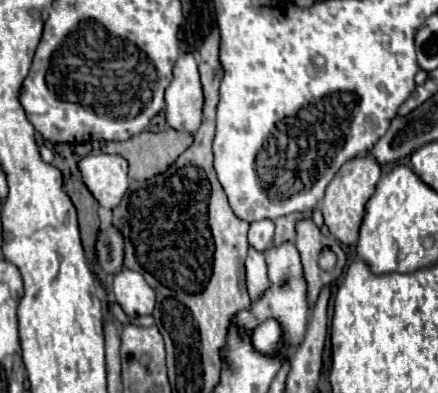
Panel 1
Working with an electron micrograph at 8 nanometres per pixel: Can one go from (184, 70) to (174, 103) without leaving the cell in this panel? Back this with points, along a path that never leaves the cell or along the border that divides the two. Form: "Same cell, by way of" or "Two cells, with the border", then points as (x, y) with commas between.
Same cell, by way of (174, 101)

